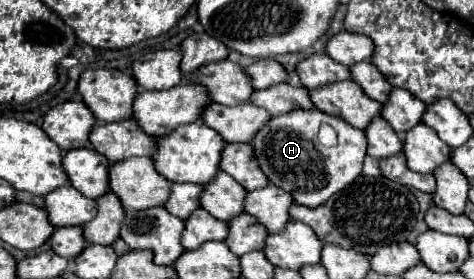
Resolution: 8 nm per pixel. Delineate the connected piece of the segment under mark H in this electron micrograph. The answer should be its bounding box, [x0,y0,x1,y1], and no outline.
[252,108,368,208]

